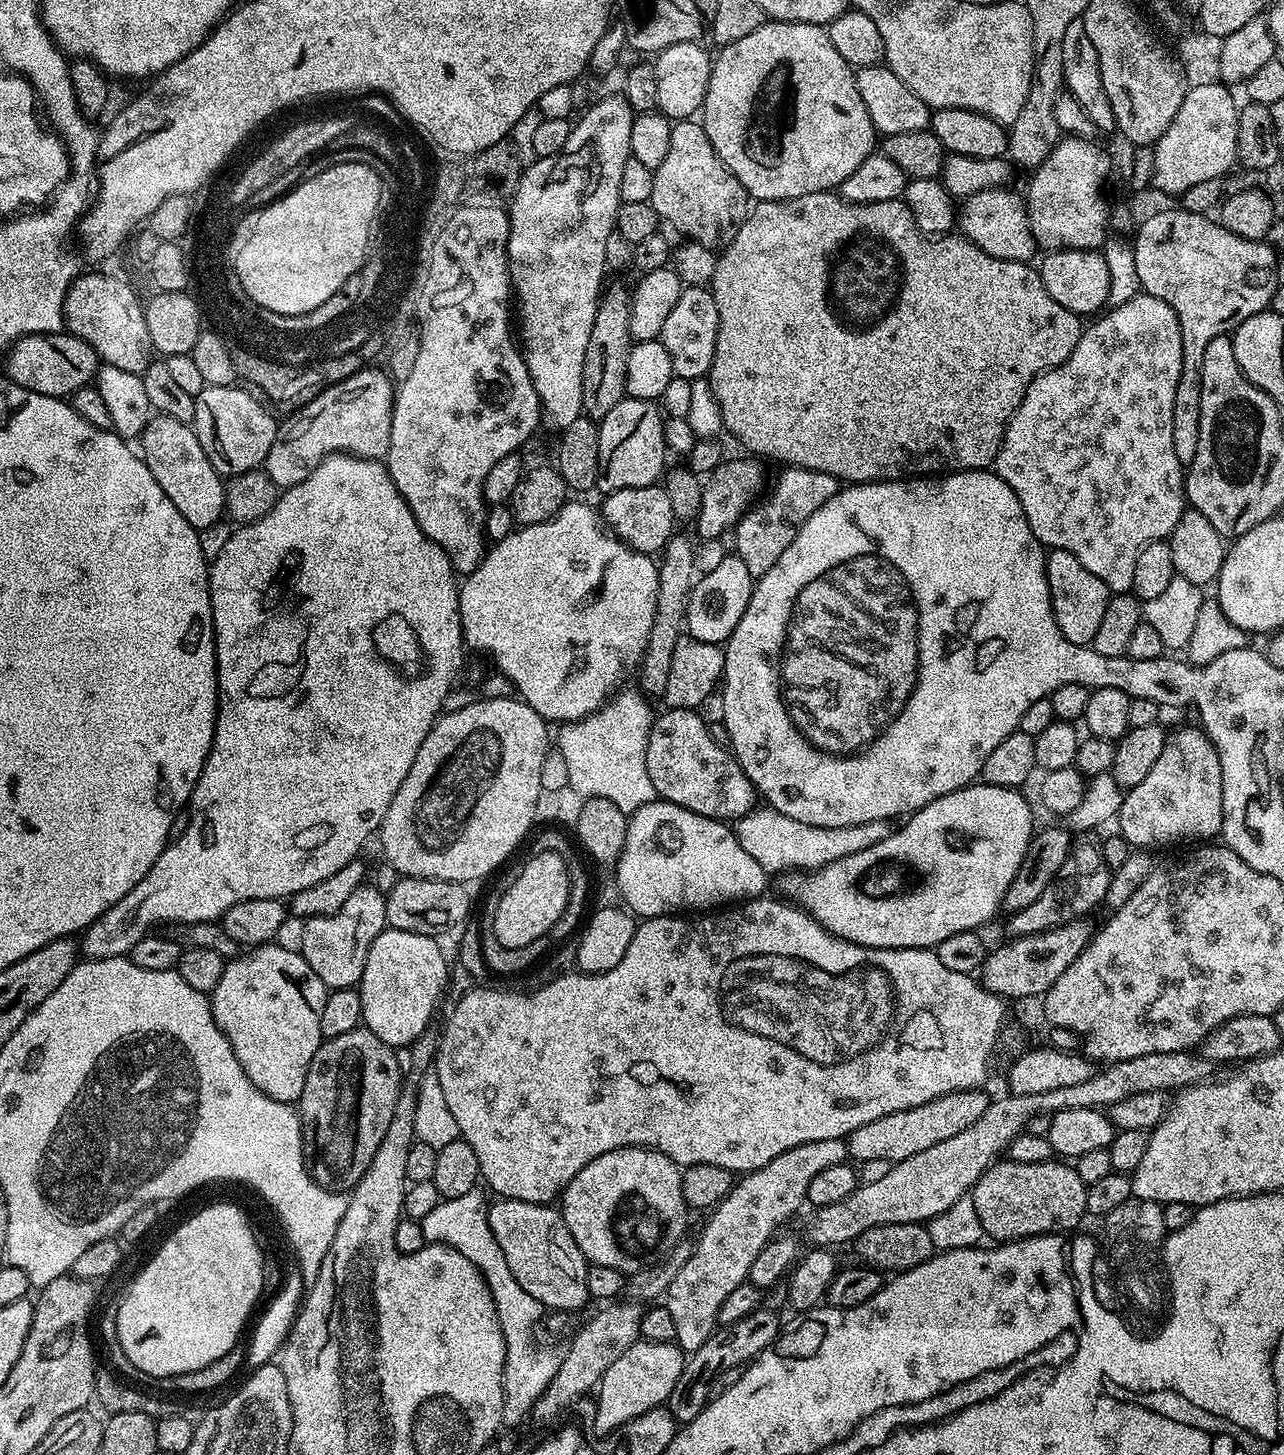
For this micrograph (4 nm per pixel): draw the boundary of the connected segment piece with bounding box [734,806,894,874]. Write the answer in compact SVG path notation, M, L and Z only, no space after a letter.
M767 806L757 807L755 810L741 816L735 821L734 831L742 850L762 866L762 870L769 874L787 873L789 870L801 872L815 872L818 868L825 868L830 862L838 862L838 858L850 858L850 854L858 854L858 850L870 850L870 846L878 846L894 830L893 825L886 820L878 822L862 822L858 826L806 826L806 822L797 822L794 818L786 818L786 814L776 812Z

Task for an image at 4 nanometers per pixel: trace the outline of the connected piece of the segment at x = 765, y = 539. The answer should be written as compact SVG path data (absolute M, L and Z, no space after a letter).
M791 466L785 467L783 471L784 473L777 478L776 485L772 489L769 487L763 499L753 503L735 524L737 532L735 555L740 556L754 578L764 576L766 570L770 570L770 566L774 566L774 562L782 558L782 550L786 550L786 546L794 542L798 530L807 522L810 514L826 506L826 502L830 502L830 498L834 498L838 491L836 477L825 472Z

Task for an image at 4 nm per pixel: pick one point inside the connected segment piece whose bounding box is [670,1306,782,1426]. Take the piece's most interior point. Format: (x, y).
(743, 1340)

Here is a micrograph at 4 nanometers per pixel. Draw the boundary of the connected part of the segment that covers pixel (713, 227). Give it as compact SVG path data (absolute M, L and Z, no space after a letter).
M692 118L677 120L672 125L670 150L666 153L662 166L654 169L654 194L650 203L665 225L677 228L689 241L713 250L723 250L730 242L734 242L734 234L738 234L750 211L748 191L714 150L703 123Z

